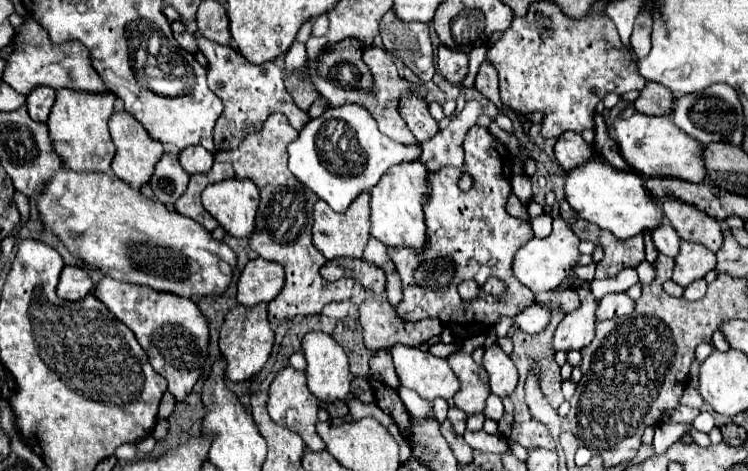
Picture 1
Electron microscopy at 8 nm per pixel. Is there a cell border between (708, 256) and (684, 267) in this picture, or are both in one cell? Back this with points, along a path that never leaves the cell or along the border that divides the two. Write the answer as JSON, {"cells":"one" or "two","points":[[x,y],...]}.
{"cells":"one","points":[[696,263]]}

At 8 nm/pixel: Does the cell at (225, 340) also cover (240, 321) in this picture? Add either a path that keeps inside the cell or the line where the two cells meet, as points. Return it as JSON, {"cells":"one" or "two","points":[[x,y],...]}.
{"cells":"one","points":[[227,340]]}

